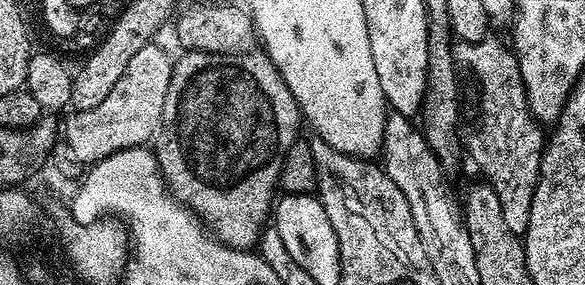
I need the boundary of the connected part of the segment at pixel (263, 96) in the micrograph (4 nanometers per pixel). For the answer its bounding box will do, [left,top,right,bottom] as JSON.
[155,49,303,251]

